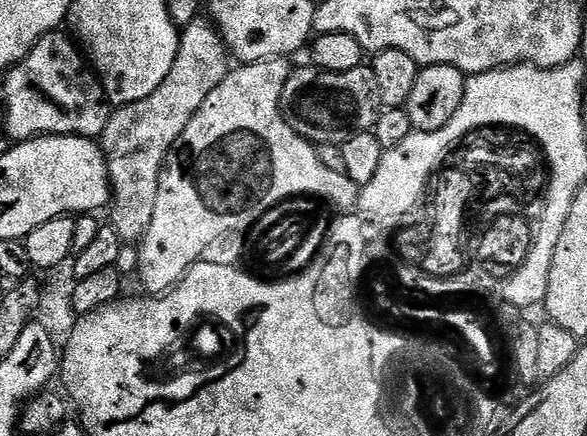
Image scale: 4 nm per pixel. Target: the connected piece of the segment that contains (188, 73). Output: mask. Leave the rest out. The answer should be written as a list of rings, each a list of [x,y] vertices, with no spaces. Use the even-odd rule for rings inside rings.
[[[200,16],[183,27],[178,56],[174,68],[170,68],[166,80],[146,100],[134,100],[134,104],[115,107],[102,135],[102,149],[108,160],[108,175],[112,185],[110,211],[111,226],[116,229],[120,241],[139,243],[154,220],[154,204],[158,204],[158,180],[160,169],[168,159],[172,145],[182,136],[186,124],[202,108],[206,96],[222,84],[230,72],[230,55],[220,31],[209,19]]]

